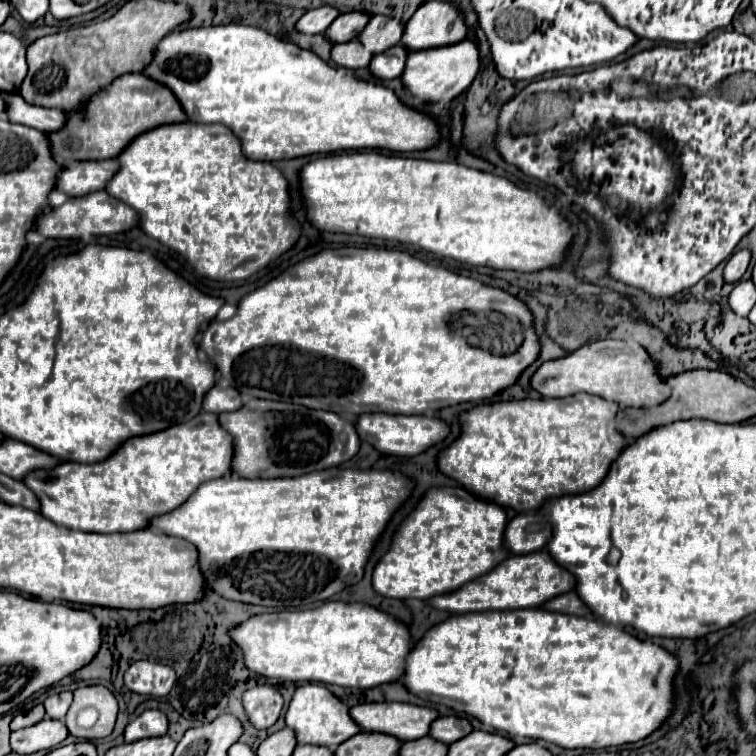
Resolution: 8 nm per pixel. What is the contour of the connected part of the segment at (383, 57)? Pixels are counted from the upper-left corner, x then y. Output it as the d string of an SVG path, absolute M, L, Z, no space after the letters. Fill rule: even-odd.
M403 46L397 48L389 48L383 54L377 54L371 64L369 64L369 72L379 78L379 80L393 80L399 78L405 66L405 56L407 50L403 50Z

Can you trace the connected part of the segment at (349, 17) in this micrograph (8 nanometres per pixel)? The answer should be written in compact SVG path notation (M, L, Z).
M349 12L349 14L341 14L337 16L331 26L323 32L325 40L329 40L331 44L337 42L351 42L367 24L369 16L363 12Z

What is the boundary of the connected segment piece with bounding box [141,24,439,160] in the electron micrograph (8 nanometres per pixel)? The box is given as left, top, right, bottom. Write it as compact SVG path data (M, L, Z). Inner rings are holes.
M227 24L171 32L155 46L153 60L141 74L167 86L179 100L187 120L225 124L239 138L243 156L249 160L287 160L361 148L407 152L425 150L439 140L437 124L431 118L405 108L391 90L375 82L359 80L351 76L349 70L325 64L317 54L251 26Z

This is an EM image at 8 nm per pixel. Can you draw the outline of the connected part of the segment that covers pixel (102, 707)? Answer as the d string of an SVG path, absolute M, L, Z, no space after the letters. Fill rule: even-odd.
M85 686L85 688L77 688L73 692L73 704L65 716L69 734L79 736L79 738L105 738L111 734L113 726L115 726L115 718L117 718L117 700L115 696L105 688L105 686ZM83 708L95 708L99 712L99 720L93 728L81 728L77 726L77 714Z

